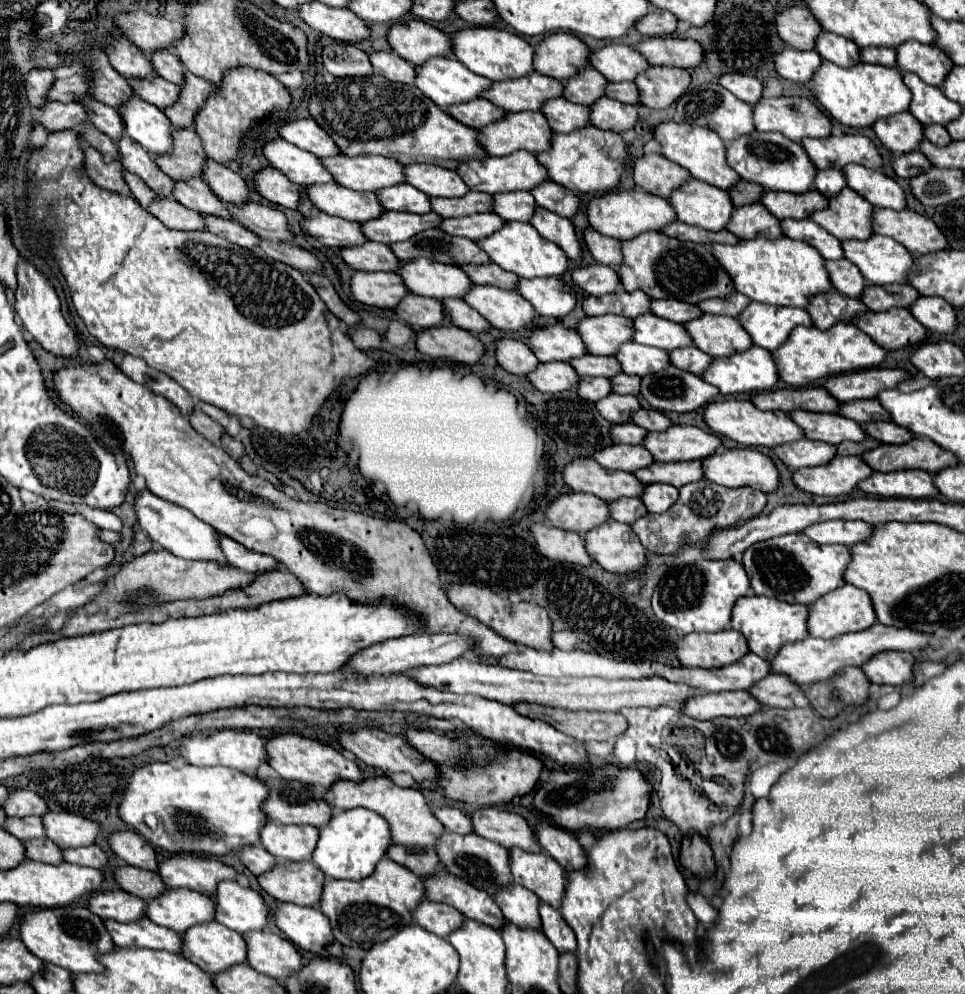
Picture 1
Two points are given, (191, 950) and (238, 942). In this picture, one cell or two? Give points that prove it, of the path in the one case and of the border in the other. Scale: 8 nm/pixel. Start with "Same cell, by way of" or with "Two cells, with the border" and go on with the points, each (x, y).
Same cell, by way of (230, 947)

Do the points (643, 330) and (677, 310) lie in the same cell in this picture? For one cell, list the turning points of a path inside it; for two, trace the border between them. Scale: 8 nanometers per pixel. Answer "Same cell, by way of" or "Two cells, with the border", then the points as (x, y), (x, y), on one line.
Two cells, with the border (651, 312), (656, 317), (661, 317), (662, 319), (668, 321), (674, 321), (674, 323), (677, 324), (683, 324)

